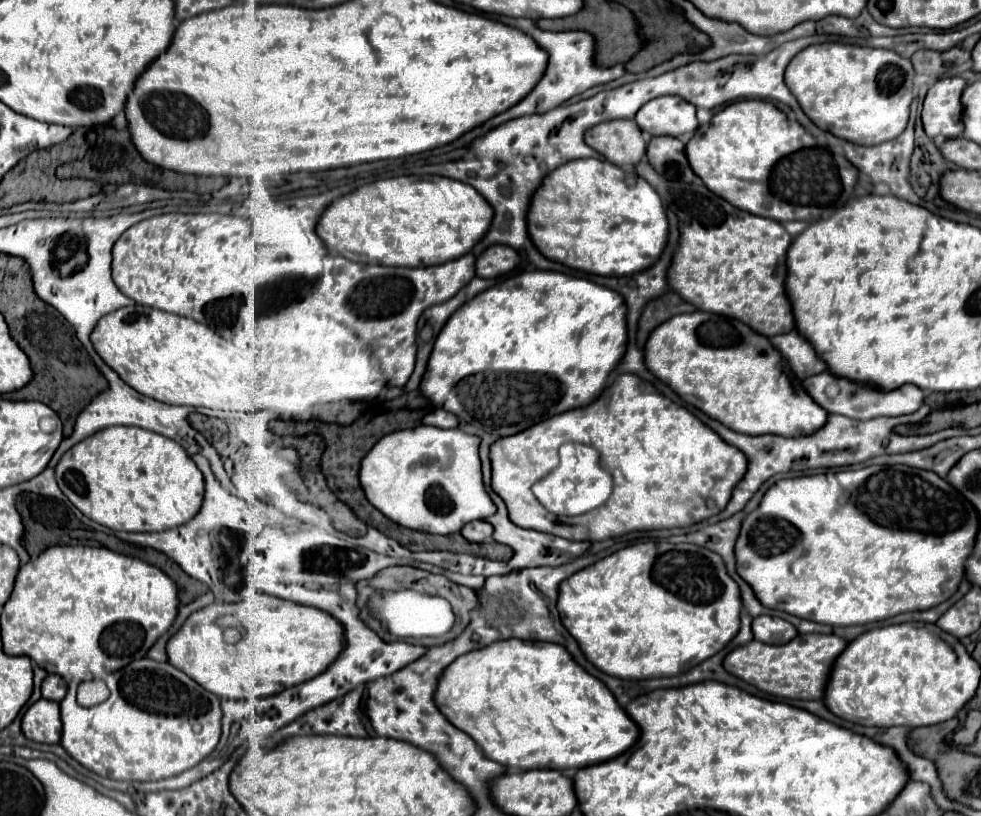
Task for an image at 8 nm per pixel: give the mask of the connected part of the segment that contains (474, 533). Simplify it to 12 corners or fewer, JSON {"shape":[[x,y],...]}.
{"shape":[[484,519],[464,525],[462,535],[474,543],[488,541],[494,527]]}

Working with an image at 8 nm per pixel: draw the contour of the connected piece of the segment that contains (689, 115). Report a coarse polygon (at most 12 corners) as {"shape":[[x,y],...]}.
{"shape":[[658,97],[634,117],[654,137],[698,129],[694,105]]}

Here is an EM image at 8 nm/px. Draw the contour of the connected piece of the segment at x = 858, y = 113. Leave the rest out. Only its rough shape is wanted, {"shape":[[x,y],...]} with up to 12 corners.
{"shape":[[810,45],[786,69],[810,121],[860,145],[904,131],[910,59]]}

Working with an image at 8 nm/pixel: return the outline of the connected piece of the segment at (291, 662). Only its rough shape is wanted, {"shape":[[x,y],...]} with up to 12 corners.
{"shape":[[212,603],[168,661],[222,699],[318,677],[344,649],[326,611]]}

